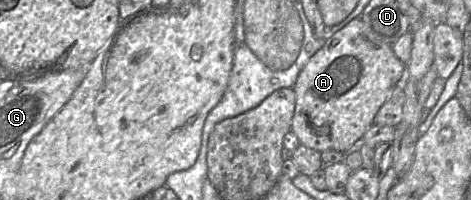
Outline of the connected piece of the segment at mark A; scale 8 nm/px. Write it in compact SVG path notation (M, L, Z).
M356 17L341 30L329 36L300 71L293 86L295 110L291 131L299 143L318 152L335 150L343 154L350 152L365 132L372 126L374 117L386 102L393 88L406 80L406 67L392 51L392 45L374 36L360 17Z

